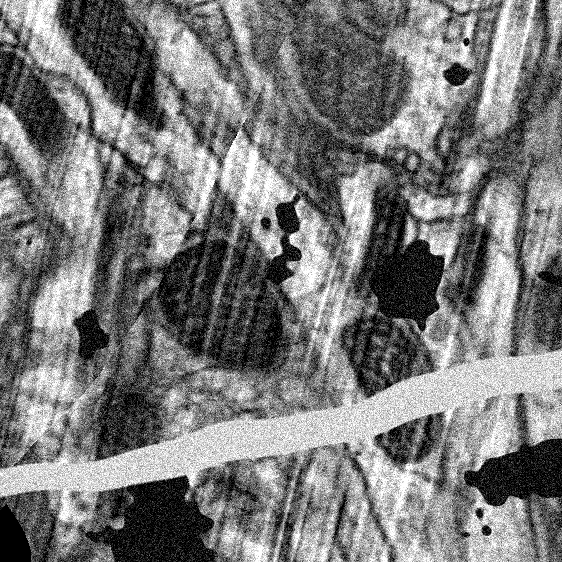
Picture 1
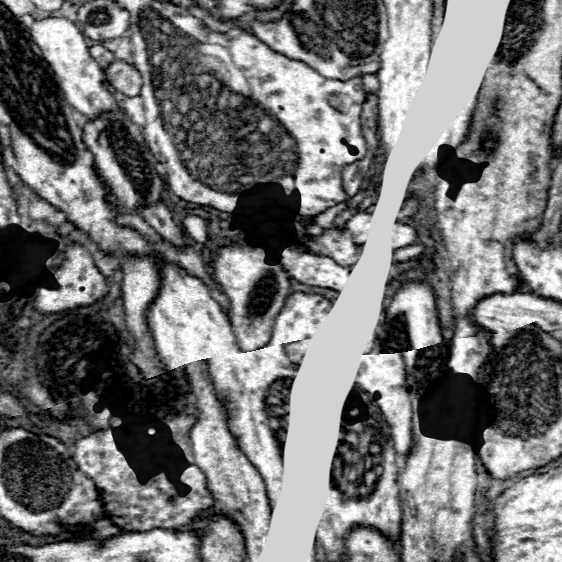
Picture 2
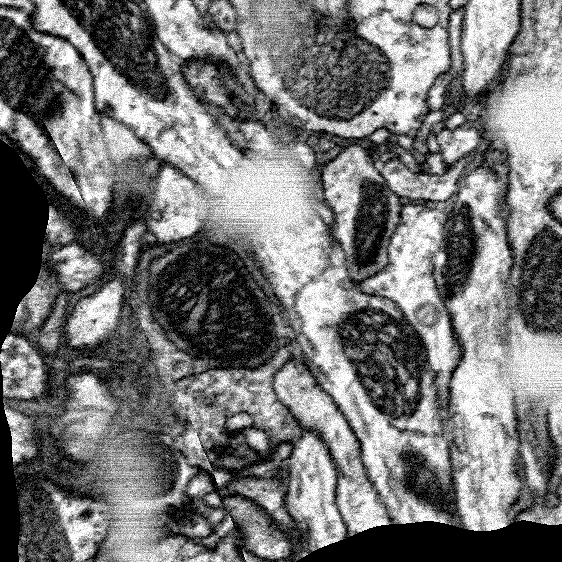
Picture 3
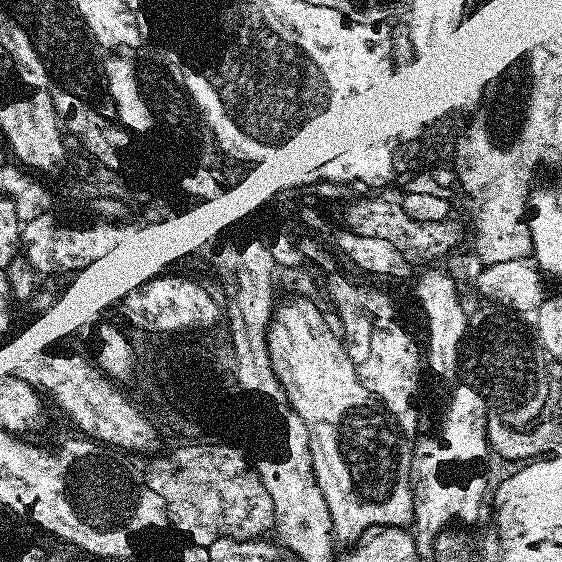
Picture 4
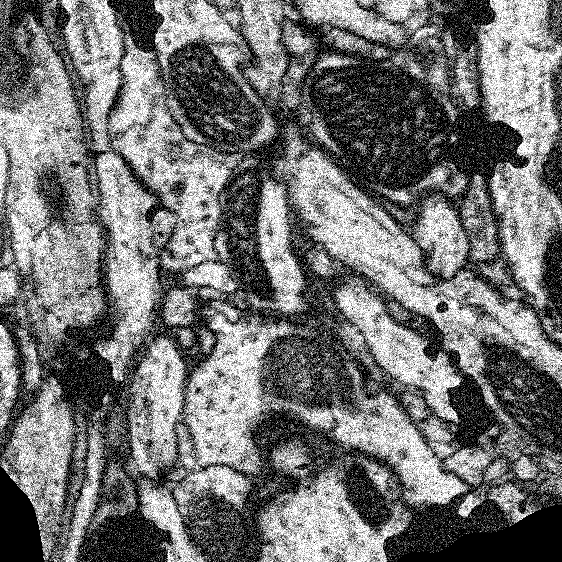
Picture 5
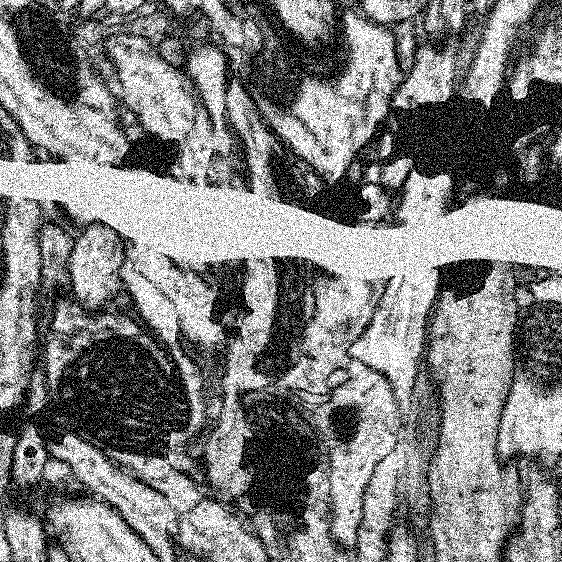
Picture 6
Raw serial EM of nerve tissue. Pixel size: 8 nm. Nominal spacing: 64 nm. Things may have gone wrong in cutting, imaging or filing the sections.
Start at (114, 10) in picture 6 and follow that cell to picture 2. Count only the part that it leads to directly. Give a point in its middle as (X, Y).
(118, 25)

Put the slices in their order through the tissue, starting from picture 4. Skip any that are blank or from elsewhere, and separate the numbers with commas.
4, 2, 3, 1, 5, 6

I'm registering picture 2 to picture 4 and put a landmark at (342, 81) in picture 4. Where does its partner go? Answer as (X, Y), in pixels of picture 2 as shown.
(311, 137)

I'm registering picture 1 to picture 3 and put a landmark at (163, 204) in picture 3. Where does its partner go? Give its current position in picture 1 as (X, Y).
(152, 229)

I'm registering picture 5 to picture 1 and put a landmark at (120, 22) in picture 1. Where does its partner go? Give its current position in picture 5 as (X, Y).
(533, 427)

